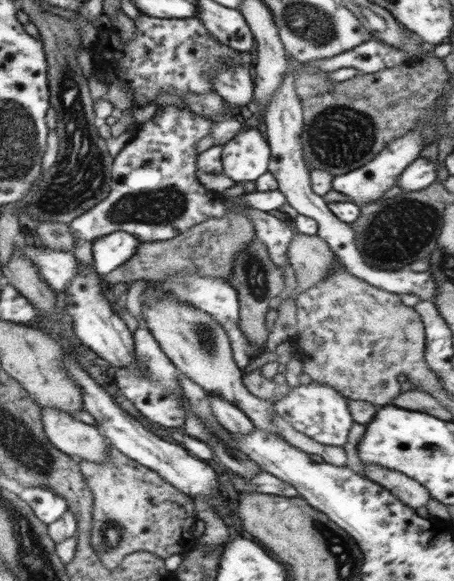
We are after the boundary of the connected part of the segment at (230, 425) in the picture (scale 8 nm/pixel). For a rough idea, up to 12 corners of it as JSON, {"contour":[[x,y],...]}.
{"contour":[[208,395],[214,417],[232,434],[254,429],[251,419],[223,397]]}

